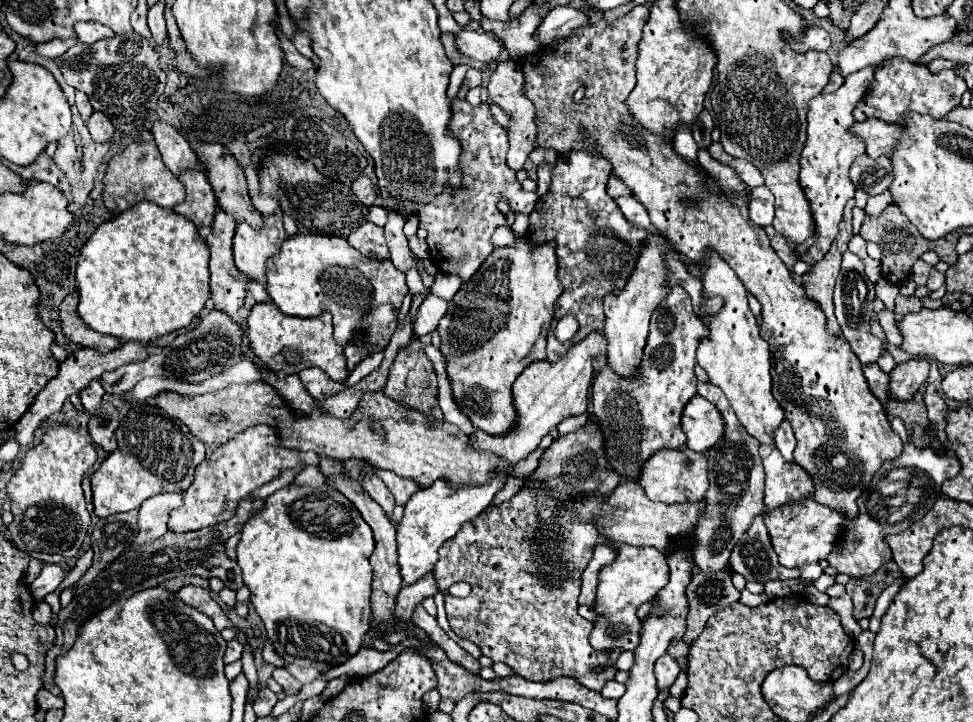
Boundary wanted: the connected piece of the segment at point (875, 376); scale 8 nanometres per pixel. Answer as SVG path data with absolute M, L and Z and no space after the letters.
M872 364L872 368L864 368L864 376L868 380L868 388L870 392L884 404L884 408L888 406L888 382L890 376L884 374L878 364Z

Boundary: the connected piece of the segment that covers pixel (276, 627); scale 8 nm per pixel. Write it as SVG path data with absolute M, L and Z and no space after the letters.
M292 482L270 494L264 508L244 524L236 546L244 586L250 590L250 602L266 626L268 640L288 664L298 662L298 666L314 666L320 672L328 672L360 650L372 620L372 566L368 562L372 548L372 530L360 512L352 508L346 496L340 496L340 492L328 486L310 488Z

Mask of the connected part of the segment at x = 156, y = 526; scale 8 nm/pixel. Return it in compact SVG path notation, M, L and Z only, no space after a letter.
M170 492L170 494L160 494L160 496L148 498L140 506L140 518L138 518L140 534L136 536L136 540L130 548L138 548L140 544L160 538L168 530L166 524L170 518L170 510L180 508L180 506L182 506L182 492Z

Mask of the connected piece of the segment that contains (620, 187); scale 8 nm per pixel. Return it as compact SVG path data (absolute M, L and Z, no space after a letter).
M614 176L608 178L608 184L606 184L606 190L608 190L608 196L618 198L618 196L630 196L632 192L628 192L626 184L622 184L620 180L614 180Z

